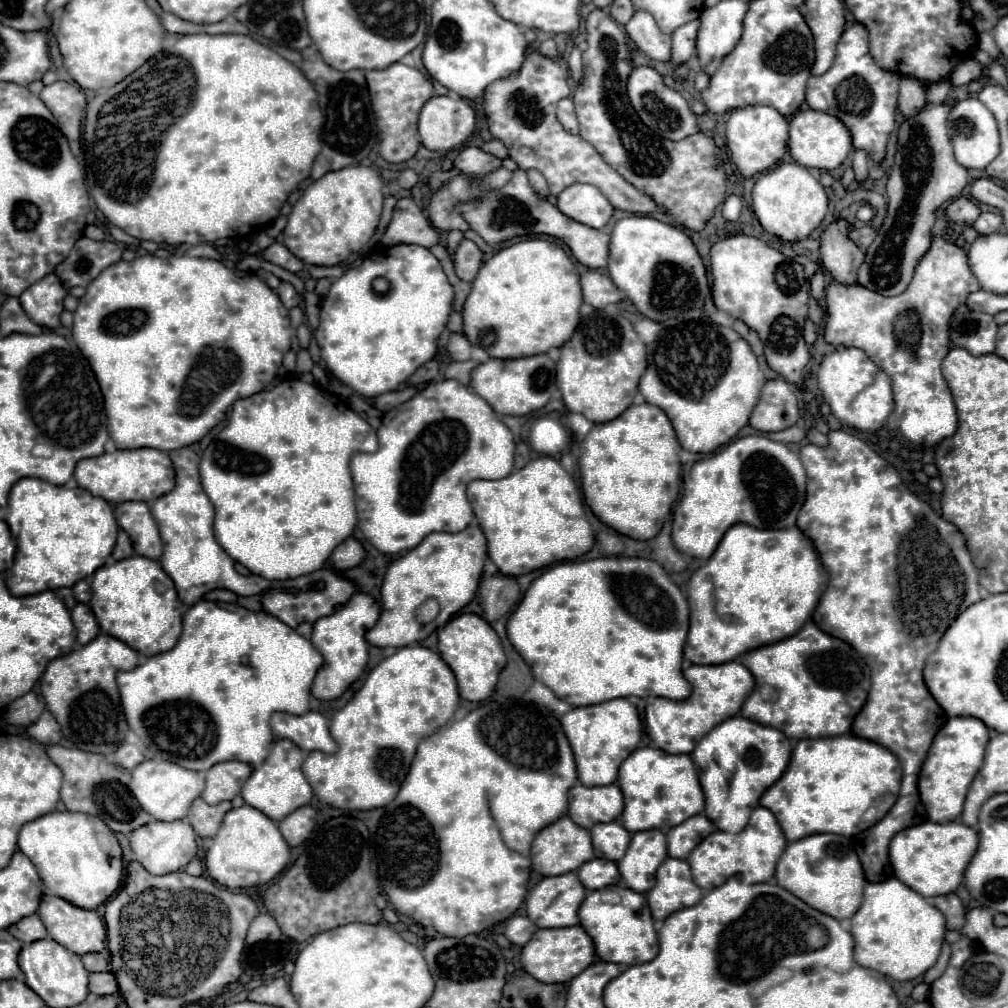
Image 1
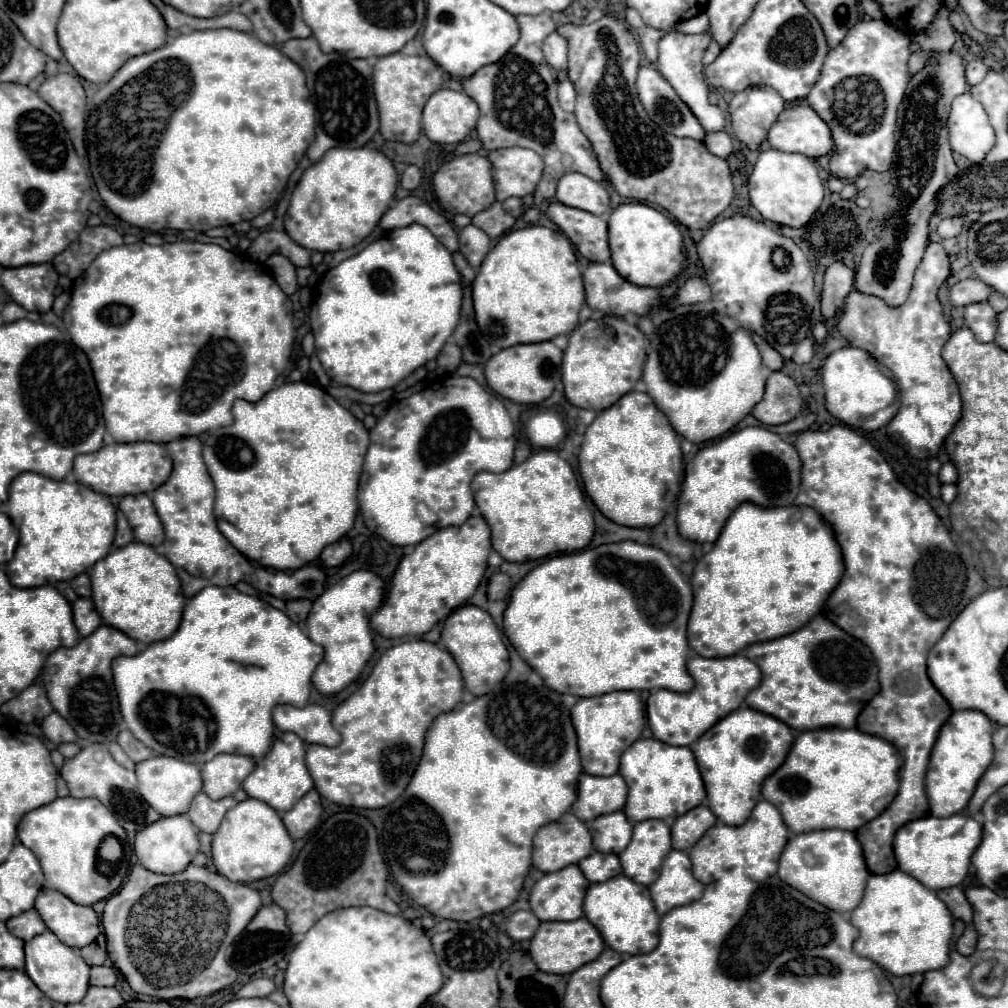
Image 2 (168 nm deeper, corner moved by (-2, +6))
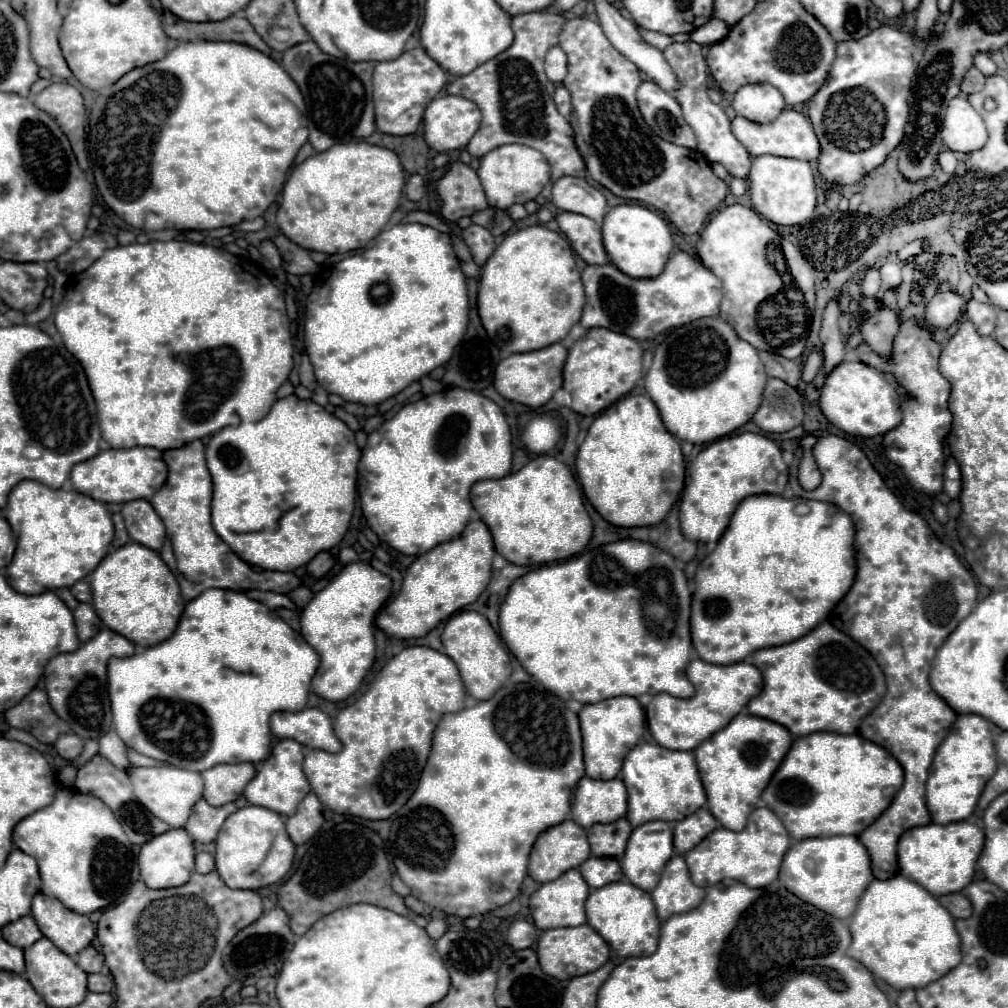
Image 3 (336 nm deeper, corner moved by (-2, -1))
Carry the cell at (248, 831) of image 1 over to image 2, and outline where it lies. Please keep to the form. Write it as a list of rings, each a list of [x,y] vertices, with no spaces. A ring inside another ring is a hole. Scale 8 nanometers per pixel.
[[[247,798],[227,812],[219,830],[213,834],[213,864],[219,874],[233,882],[253,882],[281,872],[293,854],[293,840],[269,804]]]

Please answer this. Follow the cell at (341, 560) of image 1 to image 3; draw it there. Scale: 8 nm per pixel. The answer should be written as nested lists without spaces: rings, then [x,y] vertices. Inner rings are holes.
[[[323,551],[319,553],[309,565],[307,565],[307,571],[313,575],[313,577],[323,577],[331,571],[331,567],[335,565],[335,557],[329,553],[329,551]]]

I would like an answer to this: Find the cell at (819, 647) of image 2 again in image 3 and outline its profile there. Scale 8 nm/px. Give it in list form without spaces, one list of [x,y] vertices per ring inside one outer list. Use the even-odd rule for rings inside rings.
[[[827,621],[803,639],[755,651],[751,663],[759,667],[765,687],[749,701],[747,711],[775,721],[799,737],[815,731],[857,733],[861,719],[885,695],[885,677],[873,655]]]

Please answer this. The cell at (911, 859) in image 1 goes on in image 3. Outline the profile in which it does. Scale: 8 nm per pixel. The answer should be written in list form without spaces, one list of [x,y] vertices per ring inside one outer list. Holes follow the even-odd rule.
[[[967,821],[949,825],[929,823],[923,827],[913,827],[901,835],[897,845],[901,875],[919,883],[923,889],[937,897],[957,893],[963,887],[967,887],[967,883],[971,883],[973,879],[975,863],[983,849],[983,839],[985,839],[983,831]]]

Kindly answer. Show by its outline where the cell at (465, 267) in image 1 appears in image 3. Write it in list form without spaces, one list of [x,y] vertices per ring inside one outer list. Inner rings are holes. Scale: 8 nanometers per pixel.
[[[469,225],[467,229],[463,229],[463,241],[471,249],[473,261],[479,267],[483,267],[485,261],[489,259],[489,255],[495,251],[495,239],[493,239],[493,235],[487,229],[479,227],[479,225]]]

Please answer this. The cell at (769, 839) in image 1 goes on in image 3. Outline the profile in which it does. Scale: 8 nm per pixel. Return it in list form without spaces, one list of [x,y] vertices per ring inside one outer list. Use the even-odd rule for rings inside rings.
[[[763,807],[755,809],[749,815],[749,823],[743,831],[735,833],[729,829],[715,829],[711,835],[707,835],[695,849],[691,849],[685,855],[691,879],[699,887],[709,887],[719,883],[719,879],[737,879],[745,883],[747,887],[767,887],[771,881],[777,879],[779,865],[783,855],[787,853],[791,841],[787,835],[787,829],[779,821],[779,817]]]

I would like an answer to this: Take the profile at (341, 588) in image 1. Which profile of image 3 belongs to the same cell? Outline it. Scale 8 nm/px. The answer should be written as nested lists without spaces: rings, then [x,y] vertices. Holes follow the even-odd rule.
[[[191,441],[179,449],[163,453],[163,459],[169,467],[167,483],[151,497],[151,505],[161,517],[167,529],[167,541],[159,551],[161,559],[167,563],[171,573],[181,585],[181,595],[185,601],[193,601],[205,589],[219,587],[231,591],[273,591],[287,595],[289,591],[301,585],[301,579],[295,573],[281,571],[253,571],[243,559],[239,559],[227,543],[213,531],[211,525],[211,495],[213,483],[205,465],[205,447],[201,441]]]

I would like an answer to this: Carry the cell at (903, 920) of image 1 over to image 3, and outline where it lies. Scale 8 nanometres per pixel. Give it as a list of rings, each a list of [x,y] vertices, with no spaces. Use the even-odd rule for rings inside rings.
[[[895,875],[891,879],[873,879],[871,885],[865,889],[855,915],[851,917],[849,931],[853,935],[853,943],[847,949],[847,955],[861,961],[875,977],[887,981],[891,987],[903,989],[919,989],[929,985],[931,981],[943,977],[947,971],[955,969],[961,963],[959,951],[959,935],[955,931],[955,921],[945,907],[937,903],[937,899],[919,887],[915,881]]]

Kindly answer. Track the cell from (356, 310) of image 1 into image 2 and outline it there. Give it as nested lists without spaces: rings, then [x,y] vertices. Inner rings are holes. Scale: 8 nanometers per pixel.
[[[421,224],[395,228],[323,276],[319,296],[309,314],[311,332],[315,336],[315,354],[327,376],[337,384],[361,392],[393,388],[441,352],[445,340],[459,322],[461,300],[461,276],[453,264],[453,256],[431,230]]]

